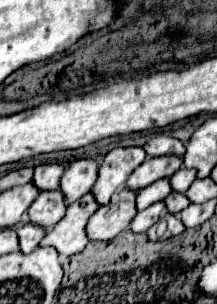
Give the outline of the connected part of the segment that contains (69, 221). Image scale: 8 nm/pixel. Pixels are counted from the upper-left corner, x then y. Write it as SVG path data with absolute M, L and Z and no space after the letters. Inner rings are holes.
M85 194L67 208L63 220L45 234L39 246L51 246L63 256L79 254L89 242L85 234L85 224L97 208L99 204L95 202L95 198L91 194Z

